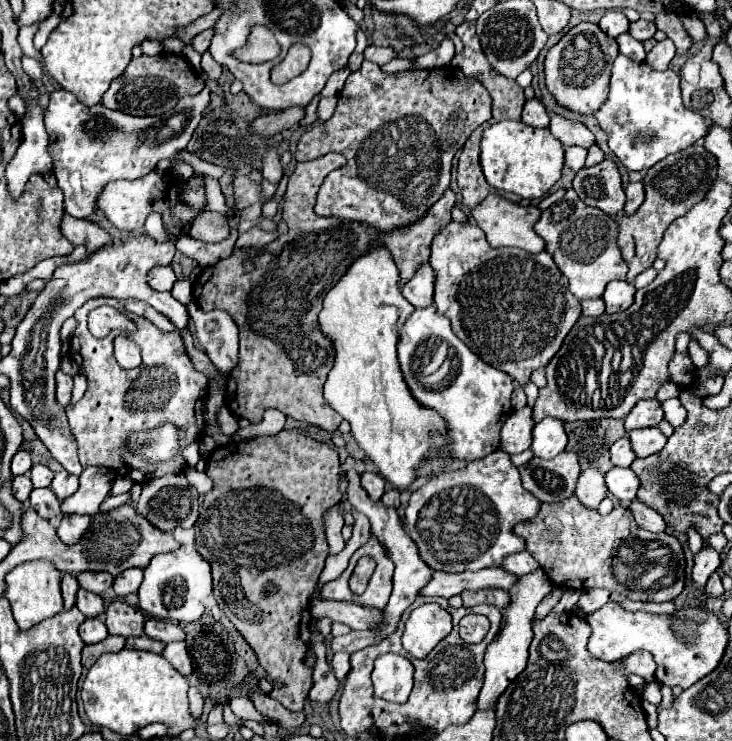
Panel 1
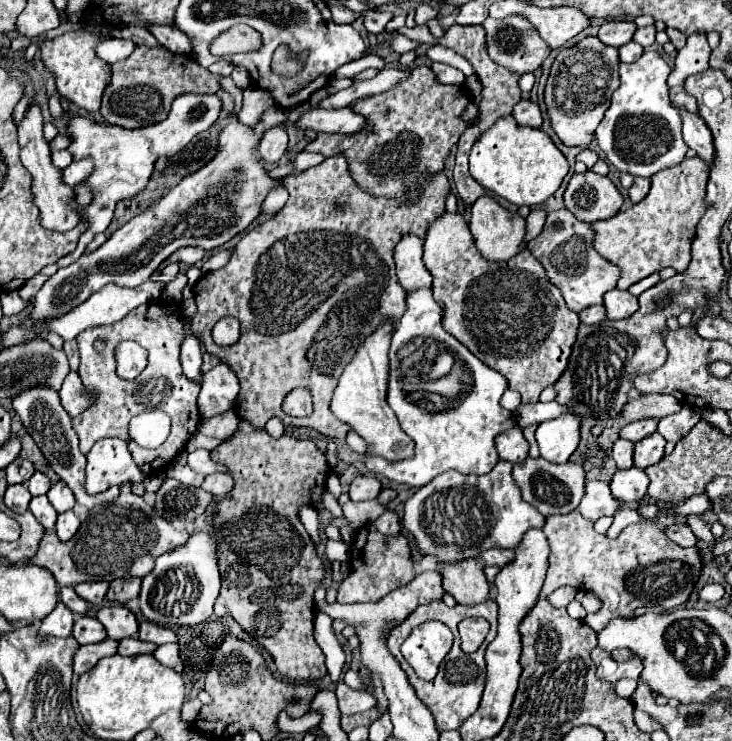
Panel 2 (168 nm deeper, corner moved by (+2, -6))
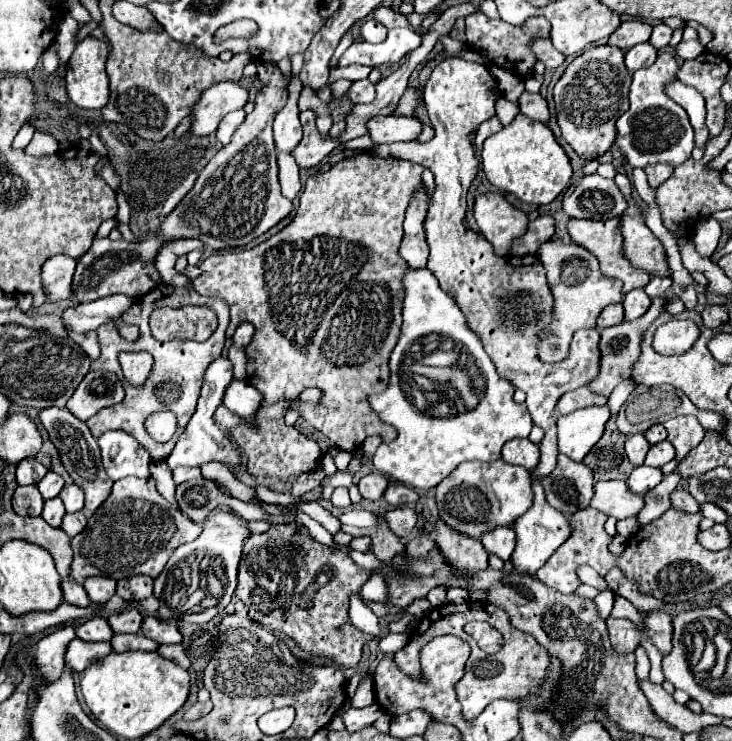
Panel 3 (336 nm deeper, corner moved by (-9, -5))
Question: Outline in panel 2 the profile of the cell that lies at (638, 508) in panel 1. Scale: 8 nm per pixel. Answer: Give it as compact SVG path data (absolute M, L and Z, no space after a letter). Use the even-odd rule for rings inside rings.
M673 524L673 526L669 526L667 534L669 534L669 538L673 538L673 542L677 542L681 546L697 546L697 542L699 542L699 538L691 532L689 526L675 526Z

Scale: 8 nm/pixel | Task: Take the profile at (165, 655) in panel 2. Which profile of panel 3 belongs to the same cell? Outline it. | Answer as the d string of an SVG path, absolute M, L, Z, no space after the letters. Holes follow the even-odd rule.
M160 645L158 653L160 653L164 659L174 661L174 663L180 665L182 669L188 669L188 667L190 667L190 659L186 657L182 645Z

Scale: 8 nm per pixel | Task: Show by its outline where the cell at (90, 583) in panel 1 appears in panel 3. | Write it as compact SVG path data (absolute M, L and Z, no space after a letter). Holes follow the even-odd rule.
M88 577L84 581L84 589L94 603L104 603L116 593L116 581L110 577Z

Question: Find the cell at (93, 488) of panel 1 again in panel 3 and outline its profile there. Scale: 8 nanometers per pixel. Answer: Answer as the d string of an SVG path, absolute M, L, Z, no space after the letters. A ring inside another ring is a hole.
M108 431L100 435L98 445L104 471L112 481L128 475L150 477L150 455L132 435L124 431Z

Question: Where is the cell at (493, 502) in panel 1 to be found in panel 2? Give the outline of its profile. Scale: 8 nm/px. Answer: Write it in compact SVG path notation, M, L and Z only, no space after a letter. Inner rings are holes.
M499 460L485 476L449 470L419 488L405 502L403 516L403 526L415 536L419 550L435 560L441 558L441 562L457 562L479 556L489 546L515 548L527 530L543 528L546 518L521 498L511 478L511 466Z

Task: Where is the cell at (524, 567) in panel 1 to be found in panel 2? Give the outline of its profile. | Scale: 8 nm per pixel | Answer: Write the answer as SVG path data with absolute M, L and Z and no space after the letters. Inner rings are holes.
M489 548L489 550L481 552L481 560L483 560L483 564L497 564L501 568L507 562L513 560L513 550L507 550L507 548Z

